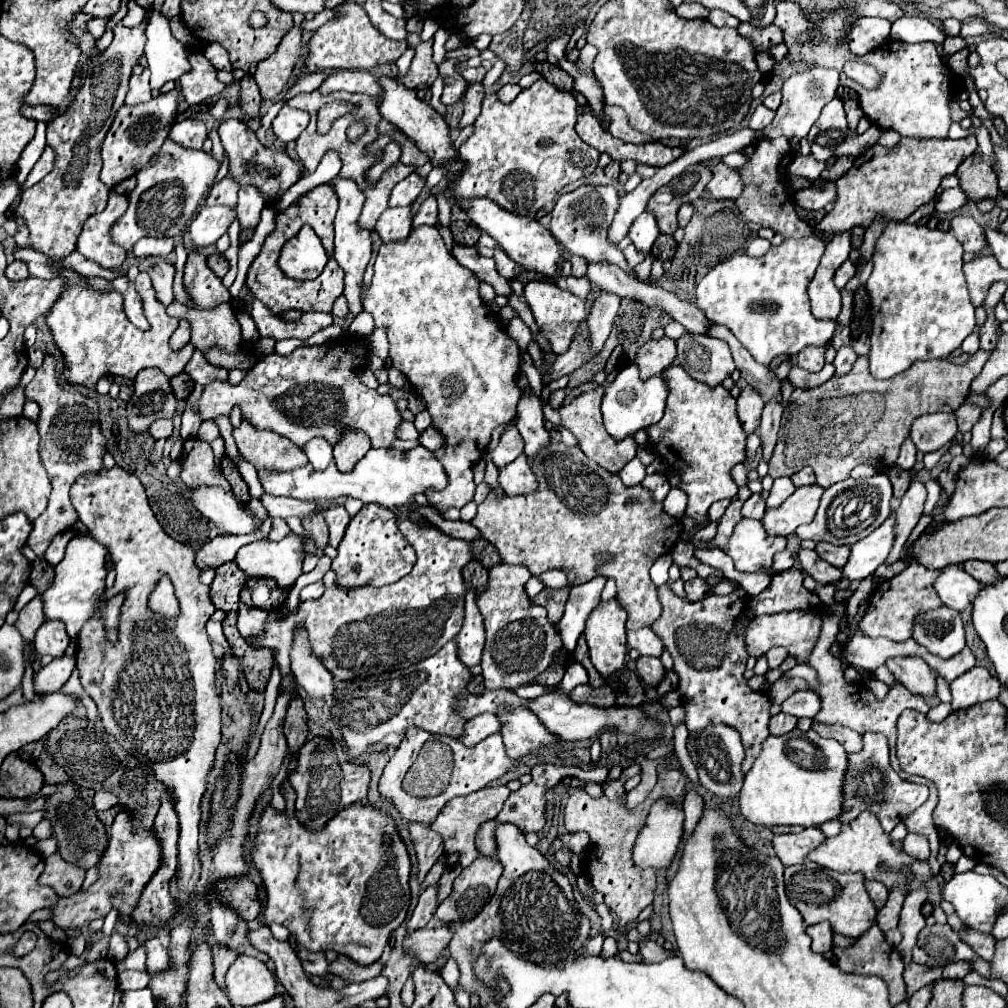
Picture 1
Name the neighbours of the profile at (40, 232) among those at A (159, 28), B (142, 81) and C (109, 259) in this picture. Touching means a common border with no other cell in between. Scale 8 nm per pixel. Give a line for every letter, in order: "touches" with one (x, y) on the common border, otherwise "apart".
A: touches (146, 39)
B: touches (127, 91)
C: touches (89, 217)

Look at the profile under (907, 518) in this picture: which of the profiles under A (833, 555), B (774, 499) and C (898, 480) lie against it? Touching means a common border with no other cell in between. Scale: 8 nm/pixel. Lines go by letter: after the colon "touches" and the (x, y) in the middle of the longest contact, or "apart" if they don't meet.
A: apart
B: apart
C: touches (908, 487)

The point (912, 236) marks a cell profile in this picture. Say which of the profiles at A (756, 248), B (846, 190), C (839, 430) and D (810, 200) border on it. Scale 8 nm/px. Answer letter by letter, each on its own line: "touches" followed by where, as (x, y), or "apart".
A: apart
B: touches (895, 220)
C: touches (901, 371)
D: apart

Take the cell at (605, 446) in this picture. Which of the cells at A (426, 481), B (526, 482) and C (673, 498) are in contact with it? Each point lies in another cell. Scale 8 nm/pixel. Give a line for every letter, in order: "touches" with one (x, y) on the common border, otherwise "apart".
A: apart
B: apart
C: apart

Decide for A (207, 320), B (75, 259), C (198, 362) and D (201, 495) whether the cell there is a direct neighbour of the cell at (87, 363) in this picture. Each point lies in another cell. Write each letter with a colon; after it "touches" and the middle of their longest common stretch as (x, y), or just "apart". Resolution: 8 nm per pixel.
A: touches (171, 316)
B: touches (72, 269)
C: touches (188, 361)
D: apart

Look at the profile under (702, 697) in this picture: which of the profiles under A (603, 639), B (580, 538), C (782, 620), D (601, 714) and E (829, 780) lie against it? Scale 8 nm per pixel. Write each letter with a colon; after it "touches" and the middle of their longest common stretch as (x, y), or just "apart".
A: apart
B: touches (660, 605)
C: touches (746, 648)
D: apart
E: touches (758, 753)

